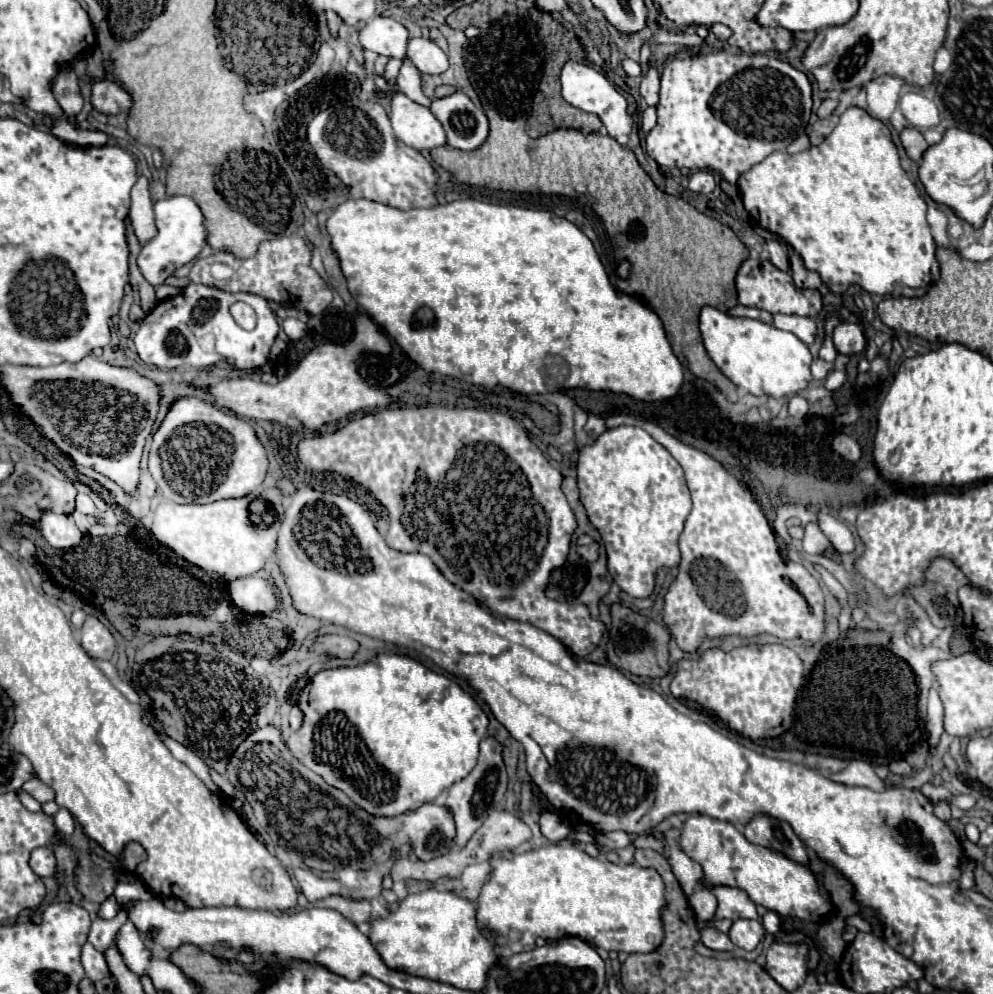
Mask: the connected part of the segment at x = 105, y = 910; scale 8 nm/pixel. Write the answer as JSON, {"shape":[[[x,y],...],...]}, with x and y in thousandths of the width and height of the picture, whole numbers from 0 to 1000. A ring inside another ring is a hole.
{"shape":[[[113,899],[113,901],[109,901],[109,903],[107,903],[107,907],[103,907],[103,913],[101,913],[99,922],[101,922],[101,924],[115,924],[115,922],[119,920],[119,915],[121,915],[121,913],[123,913],[123,911],[119,909],[117,901]]]}

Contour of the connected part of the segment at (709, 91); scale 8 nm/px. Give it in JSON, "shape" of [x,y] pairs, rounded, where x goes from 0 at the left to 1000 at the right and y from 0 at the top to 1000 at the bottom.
{"shape":[[[725,50],[725,52],[715,52],[715,54],[703,54],[703,56],[693,58],[693,60],[675,60],[669,66],[667,76],[665,76],[665,103],[661,105],[661,111],[663,111],[663,125],[651,137],[651,153],[653,153],[655,159],[659,159],[665,167],[671,167],[671,169],[687,169],[687,167],[691,167],[697,173],[717,171],[717,173],[723,173],[729,181],[741,183],[743,177],[749,171],[753,171],[759,165],[767,163],[777,153],[792,151],[794,145],[802,139],[802,135],[812,131],[814,121],[816,121],[816,113],[818,113],[818,85],[816,85],[814,76],[810,72],[802,70],[796,62],[785,60],[781,56],[771,56],[771,54],[753,56],[753,54],[737,54],[737,52]]]}

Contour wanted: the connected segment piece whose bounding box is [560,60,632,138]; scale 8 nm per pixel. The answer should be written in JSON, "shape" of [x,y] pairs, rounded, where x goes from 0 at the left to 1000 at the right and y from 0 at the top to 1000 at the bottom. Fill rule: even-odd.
{"shape":[[[570,62],[568,68],[566,68],[566,74],[564,74],[564,85],[566,85],[566,97],[570,103],[574,103],[576,107],[588,111],[588,113],[594,113],[594,115],[600,115],[608,127],[610,127],[610,133],[616,137],[616,139],[622,139],[626,135],[634,135],[636,131],[636,119],[632,117],[630,113],[630,101],[628,97],[610,80],[610,76],[605,70],[594,66],[592,64],[586,64],[586,62]]]}

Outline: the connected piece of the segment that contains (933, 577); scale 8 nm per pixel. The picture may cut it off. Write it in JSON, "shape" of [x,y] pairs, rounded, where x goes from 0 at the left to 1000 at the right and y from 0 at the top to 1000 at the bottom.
{"shape":[[[943,561],[933,575],[933,588],[918,592],[916,600],[935,616],[943,632],[971,628],[971,616],[963,602],[967,590],[975,588],[971,575],[955,561]]]}

